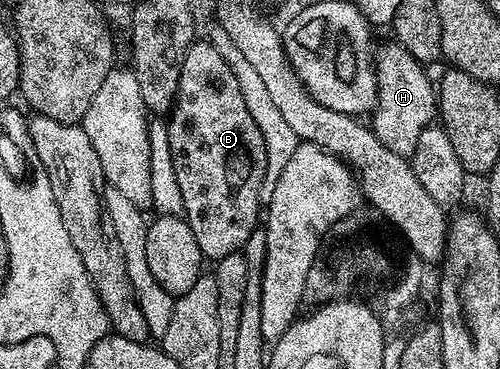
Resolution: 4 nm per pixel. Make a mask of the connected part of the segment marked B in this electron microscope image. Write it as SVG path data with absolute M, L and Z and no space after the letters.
M193 41L180 61L176 101L166 121L174 176L178 179L178 189L182 191L183 217L190 232L194 232L194 240L198 240L201 255L205 259L219 260L243 251L246 240L258 229L262 218L266 144L262 140L262 132L258 132L258 124L254 124L250 117L246 100L242 100L242 88L238 88L238 80L230 64L222 60L218 48L214 48L211 42Z

